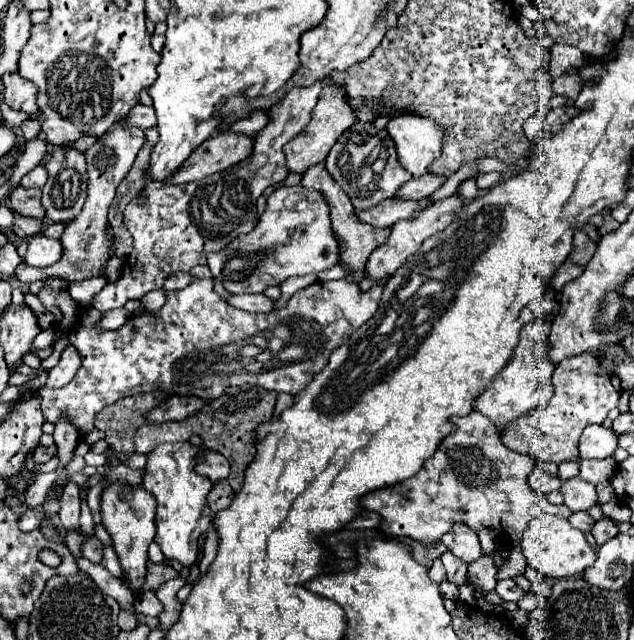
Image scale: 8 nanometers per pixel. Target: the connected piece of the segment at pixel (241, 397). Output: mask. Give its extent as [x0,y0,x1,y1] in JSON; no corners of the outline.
[135,386,277,490]

